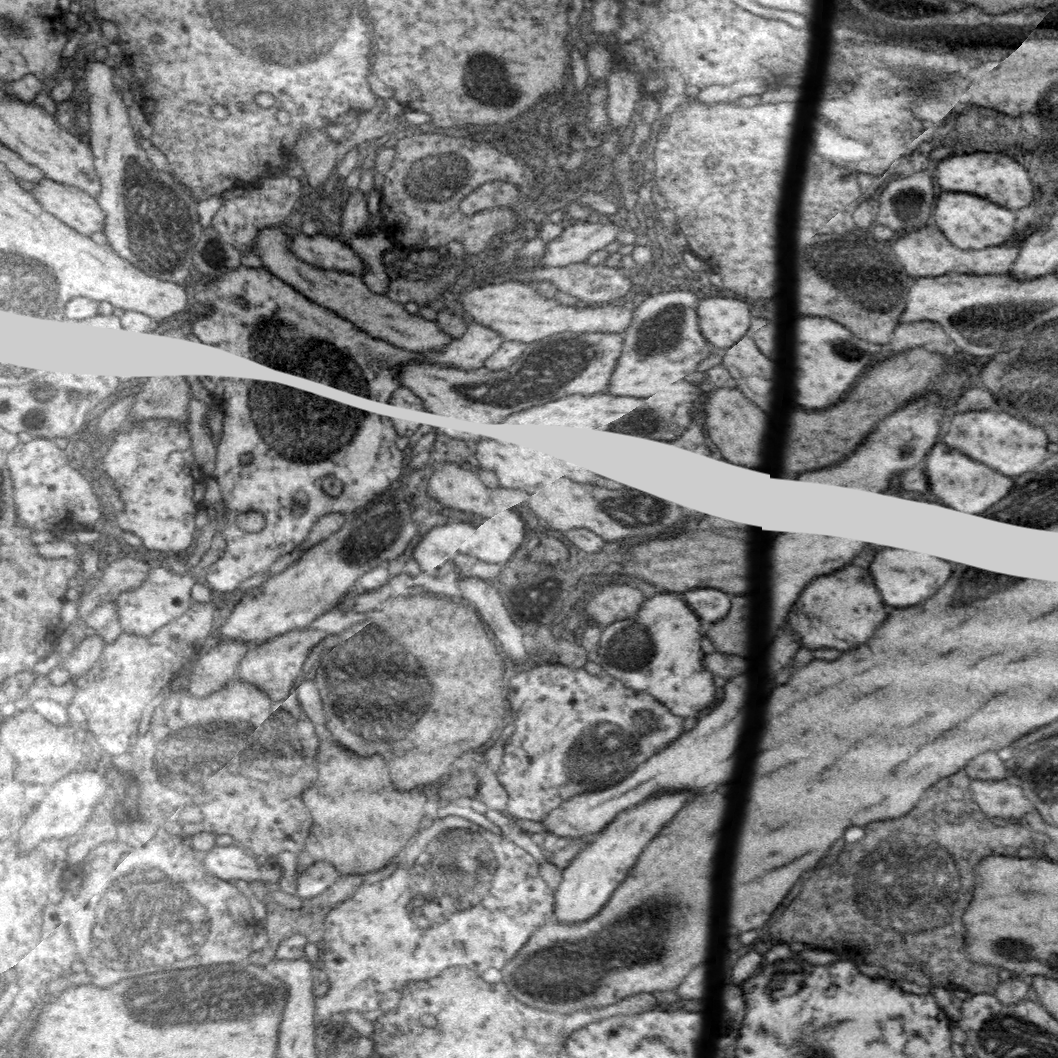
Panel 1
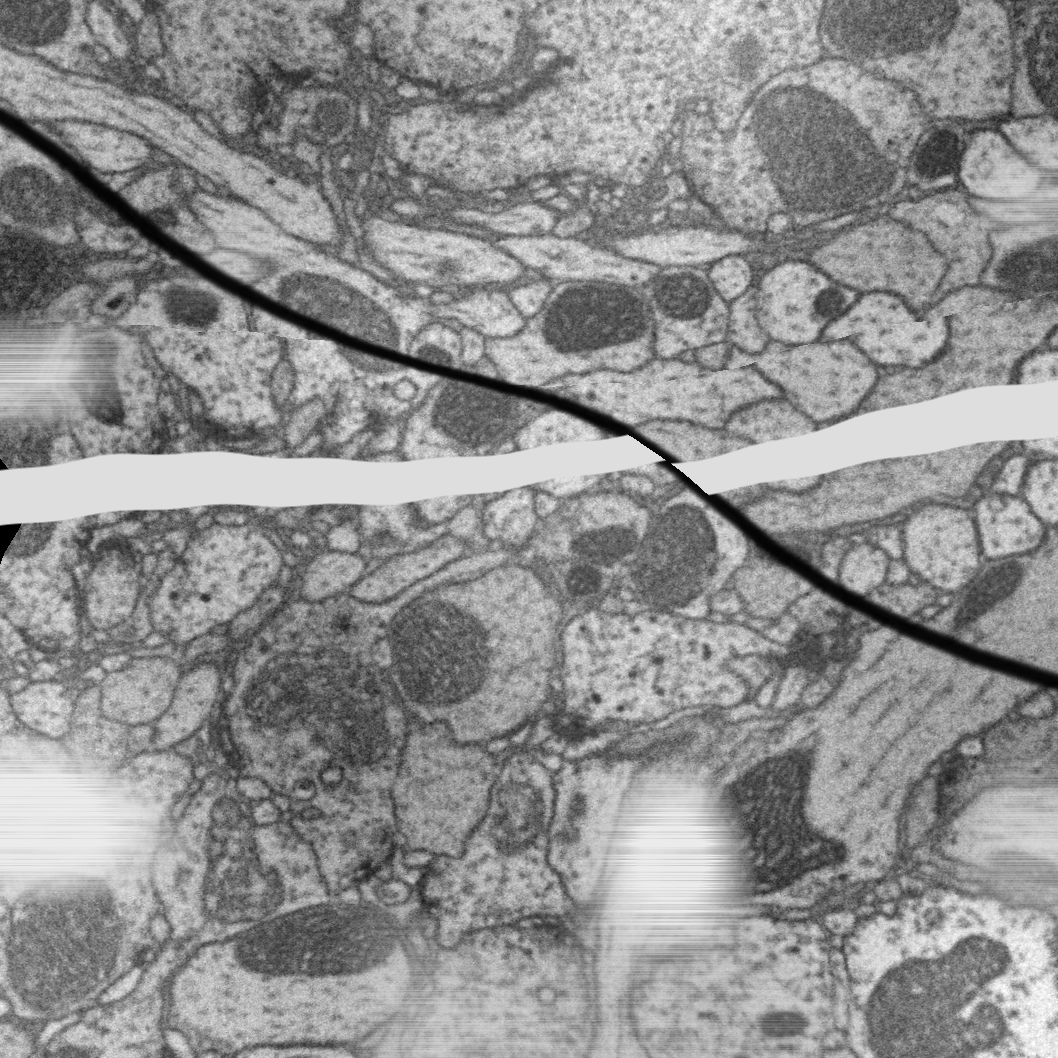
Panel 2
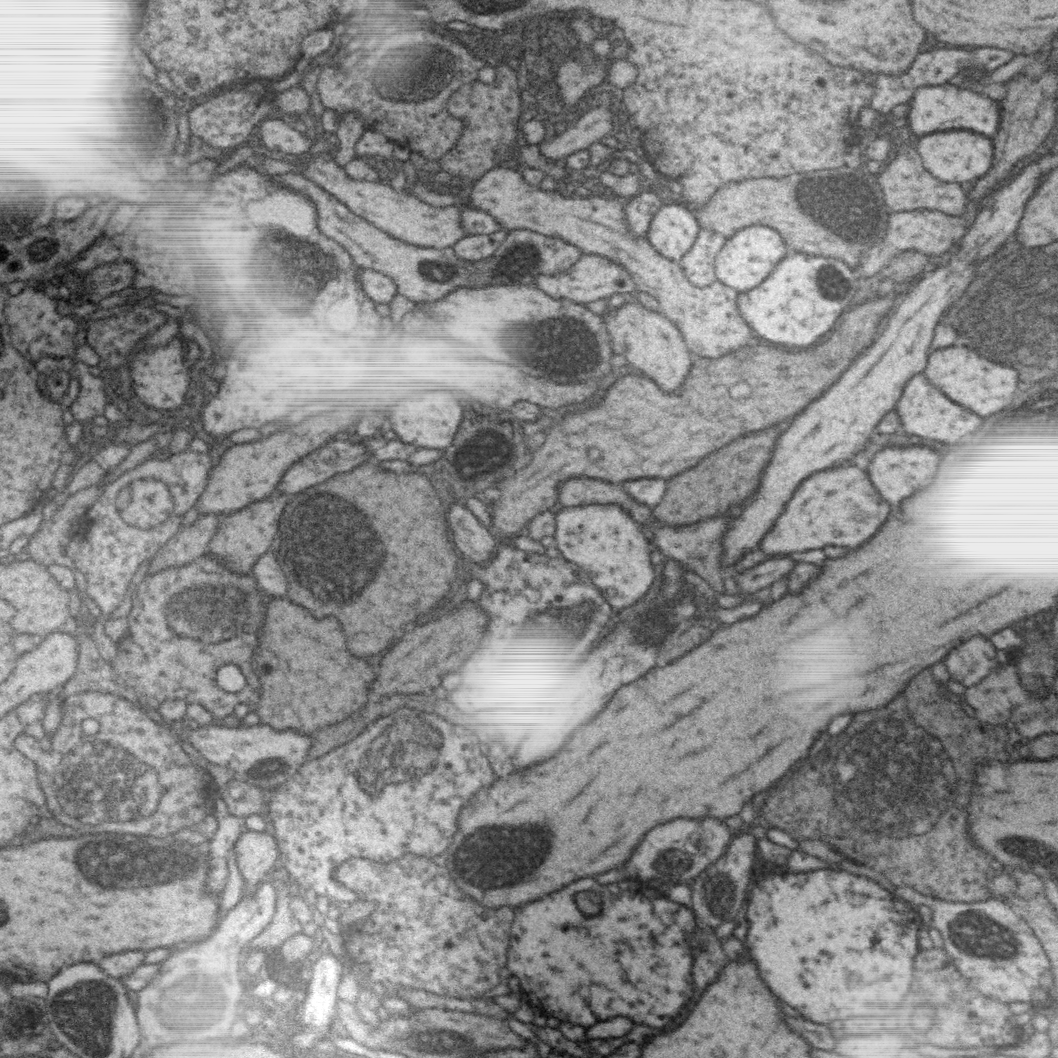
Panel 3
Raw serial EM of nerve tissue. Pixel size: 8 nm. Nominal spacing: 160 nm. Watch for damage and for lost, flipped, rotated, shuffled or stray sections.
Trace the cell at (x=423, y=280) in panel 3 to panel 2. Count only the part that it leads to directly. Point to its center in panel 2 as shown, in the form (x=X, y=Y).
(x=584, y=326)

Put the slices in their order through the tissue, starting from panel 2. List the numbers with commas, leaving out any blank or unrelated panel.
2, 1, 3

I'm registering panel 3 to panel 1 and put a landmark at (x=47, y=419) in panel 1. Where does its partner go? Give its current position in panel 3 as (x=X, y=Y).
(x=43, y=271)

